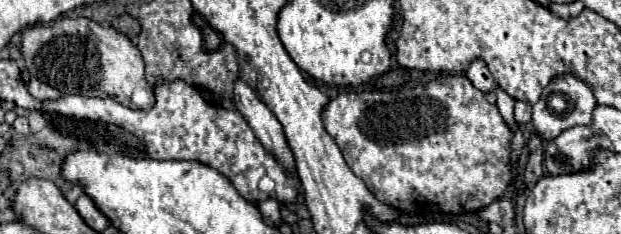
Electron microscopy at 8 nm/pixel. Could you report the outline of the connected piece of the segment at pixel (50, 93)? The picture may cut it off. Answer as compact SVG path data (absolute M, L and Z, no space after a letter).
M32 80L32 82L28 84L28 92L30 92L36 100L58 100L58 98L62 96L60 90L52 88L52 86L48 86L48 84L40 82L40 80Z

